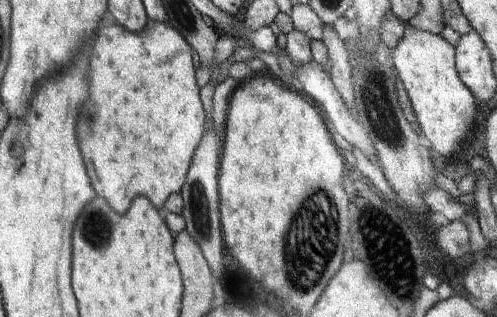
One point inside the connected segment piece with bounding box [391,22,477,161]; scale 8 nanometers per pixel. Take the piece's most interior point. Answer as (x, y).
(445, 109)

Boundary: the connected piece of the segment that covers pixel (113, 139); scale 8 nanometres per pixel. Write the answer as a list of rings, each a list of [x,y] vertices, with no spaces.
[[[149,20],[146,28],[139,33],[109,21],[98,28],[94,40],[89,60],[90,98],[80,108],[76,126],[88,178],[96,194],[102,196],[120,215],[130,208],[137,196],[146,197],[161,212],[166,198],[182,190],[192,157],[205,132],[206,112],[200,101],[192,48],[168,22],[153,20]]]

